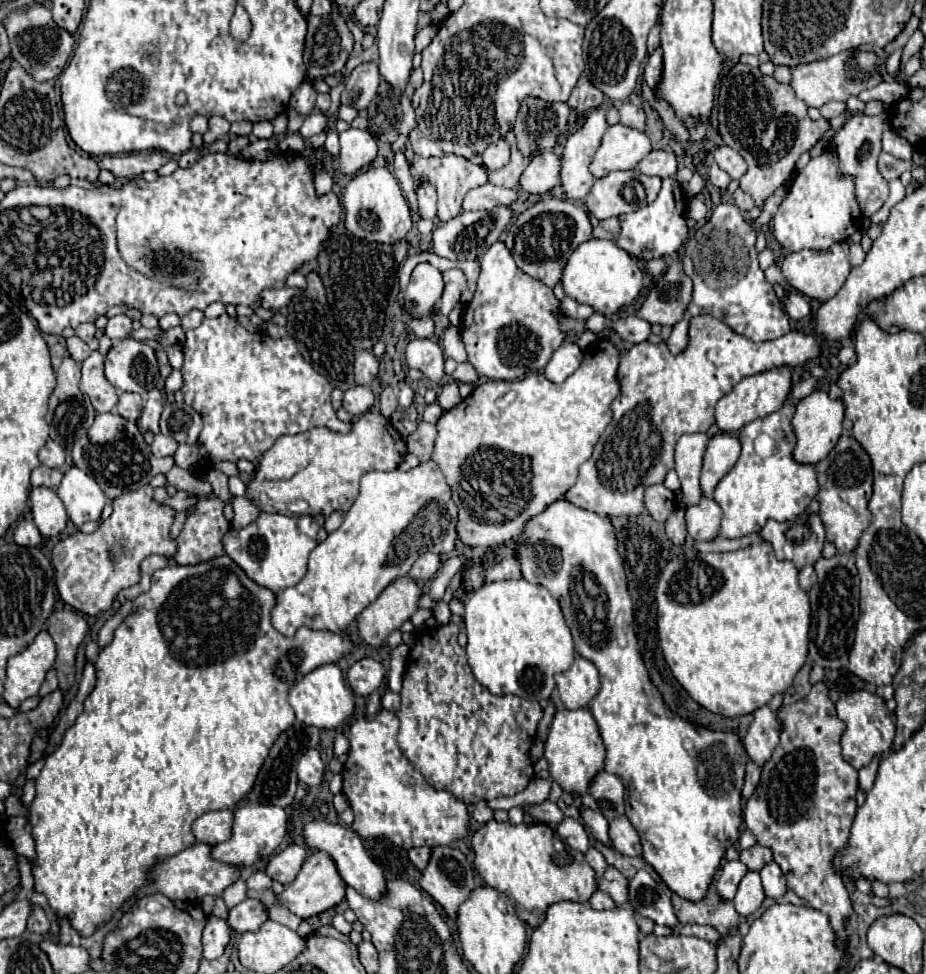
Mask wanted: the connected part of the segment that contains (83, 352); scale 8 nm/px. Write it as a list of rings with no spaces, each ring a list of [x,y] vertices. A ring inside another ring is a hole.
[[[72,336],[72,338],[68,338],[66,340],[68,342],[68,352],[70,352],[70,356],[76,360],[76,362],[82,362],[84,358],[88,358],[90,356],[90,348],[88,348],[88,344],[84,342],[84,340],[80,340],[78,336]]]

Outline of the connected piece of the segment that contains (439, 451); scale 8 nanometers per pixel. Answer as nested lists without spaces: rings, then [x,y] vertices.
[[[600,340],[600,342],[596,342],[596,344],[586,348],[584,360],[582,360],[580,368],[562,384],[554,384],[544,374],[536,374],[536,372],[528,374],[522,380],[512,380],[512,382],[486,380],[486,382],[482,382],[482,384],[478,384],[474,388],[474,392],[468,396],[468,400],[462,400],[458,406],[454,406],[452,410],[442,414],[442,418],[436,424],[438,426],[438,438],[436,438],[436,444],[434,444],[432,460],[440,466],[442,474],[446,476],[446,482],[448,482],[448,486],[452,490],[454,504],[458,506],[456,530],[458,530],[458,538],[462,540],[462,544],[472,546],[472,548],[490,548],[490,546],[504,544],[504,542],[508,542],[512,538],[518,538],[518,534],[522,534],[522,526],[526,526],[526,522],[530,518],[538,516],[542,510],[546,510],[546,506],[550,506],[552,502],[560,500],[574,486],[576,476],[578,476],[578,466],[592,456],[592,450],[594,450],[598,438],[602,436],[602,432],[606,430],[606,426],[612,420],[610,404],[618,396],[618,392],[620,392],[618,382],[616,382],[616,368],[618,368],[618,350],[616,350],[616,346],[612,342],[608,342],[608,340]]]

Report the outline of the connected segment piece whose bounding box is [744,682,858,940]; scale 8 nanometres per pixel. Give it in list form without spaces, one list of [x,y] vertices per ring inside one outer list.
[[[818,682],[812,686],[812,692],[778,710],[782,720],[780,744],[776,746],[772,758],[762,766],[762,778],[746,802],[744,822],[748,830],[756,836],[758,844],[772,848],[774,862],[782,868],[788,888],[794,890],[802,900],[812,908],[830,916],[830,924],[840,940],[852,936],[852,924],[844,926],[844,918],[854,914],[844,880],[832,870],[834,852],[846,846],[850,826],[856,814],[856,790],[858,790],[858,772],[842,758],[840,754],[840,734],[844,732],[844,722],[838,720],[834,702],[828,698],[828,688]]]

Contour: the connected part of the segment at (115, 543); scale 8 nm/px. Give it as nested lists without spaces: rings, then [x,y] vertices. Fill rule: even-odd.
[[[140,486],[136,492],[116,498],[112,516],[96,532],[74,532],[54,546],[52,564],[60,598],[88,616],[110,610],[116,594],[140,580],[140,562],[146,556],[160,554],[170,558],[176,552],[176,542],[168,534],[172,520],[174,510],[154,502],[150,486]]]

